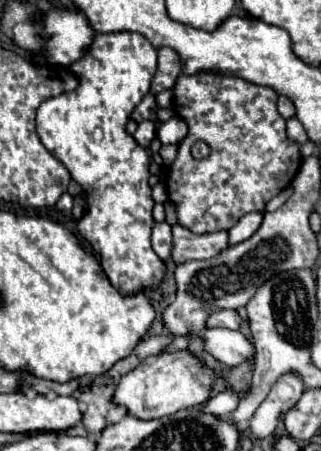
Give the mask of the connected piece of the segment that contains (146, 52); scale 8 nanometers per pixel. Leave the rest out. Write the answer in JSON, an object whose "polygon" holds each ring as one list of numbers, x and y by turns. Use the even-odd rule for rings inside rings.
{"polygon":[[117,32,117,34,95,34,89,50,85,50,85,58,67,66,75,78,79,80,73,92,61,94,57,98,45,100,37,110,37,134,43,146,65,164,71,178,83,188,87,196,87,212,79,220,77,230,85,238,95,254,101,260,105,274,111,284,121,294,135,294,143,288,157,288,163,274,165,264,151,248,151,228,153,228,153,198,149,186,149,154,143,146,135,142,131,134,127,134,127,120,141,98,149,92,153,72,157,70,157,50,151,46,147,38,133,32],[101,130,101,138,95,140,95,132]]}

